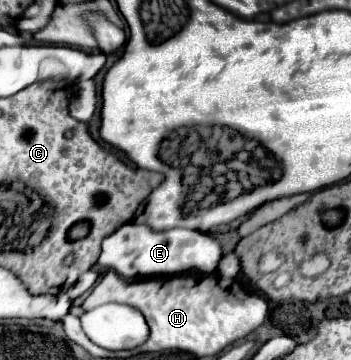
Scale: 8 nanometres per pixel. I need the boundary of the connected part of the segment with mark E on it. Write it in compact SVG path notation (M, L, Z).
M128 222L104 238L98 264L114 270L125 280L135 280L147 276L149 278L156 275L157 277L169 276L188 270L200 270L204 274L212 274L216 272L220 258L222 258L220 244L208 234L186 230L186 228L172 228L172 230L156 232L148 228L146 224Z

